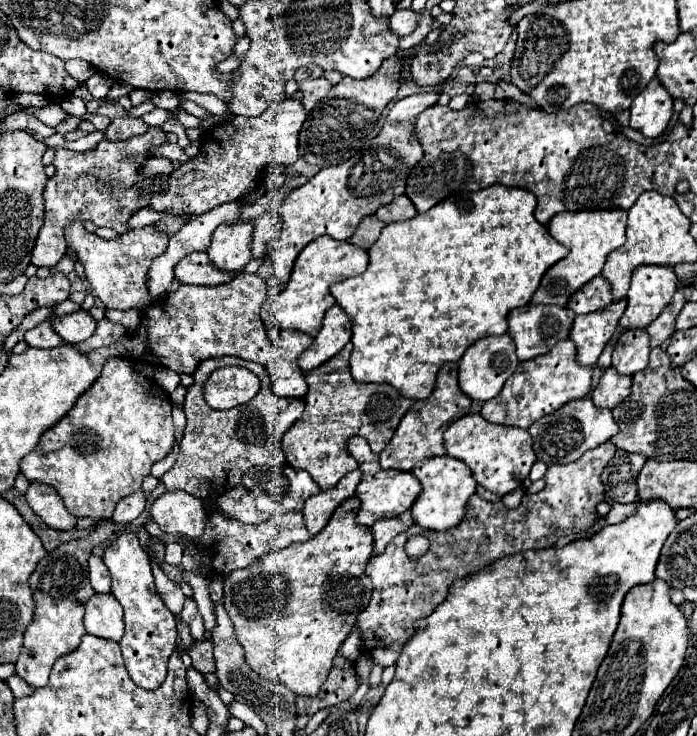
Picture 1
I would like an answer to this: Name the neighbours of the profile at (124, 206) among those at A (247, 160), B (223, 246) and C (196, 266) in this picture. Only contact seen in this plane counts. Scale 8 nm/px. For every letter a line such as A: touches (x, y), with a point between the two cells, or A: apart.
A: touches (158, 191)
B: apart
C: apart

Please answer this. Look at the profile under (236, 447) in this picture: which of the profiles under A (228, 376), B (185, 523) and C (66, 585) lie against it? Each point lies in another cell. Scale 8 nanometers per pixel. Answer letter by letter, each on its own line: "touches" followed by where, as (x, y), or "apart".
A: touches (240, 404)
B: touches (187, 492)
C: apart

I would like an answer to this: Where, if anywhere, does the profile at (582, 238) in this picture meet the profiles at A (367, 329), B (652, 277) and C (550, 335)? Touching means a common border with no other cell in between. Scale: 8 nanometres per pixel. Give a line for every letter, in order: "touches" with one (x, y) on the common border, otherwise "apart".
A: touches (553, 263)
B: apart
C: touches (548, 304)

